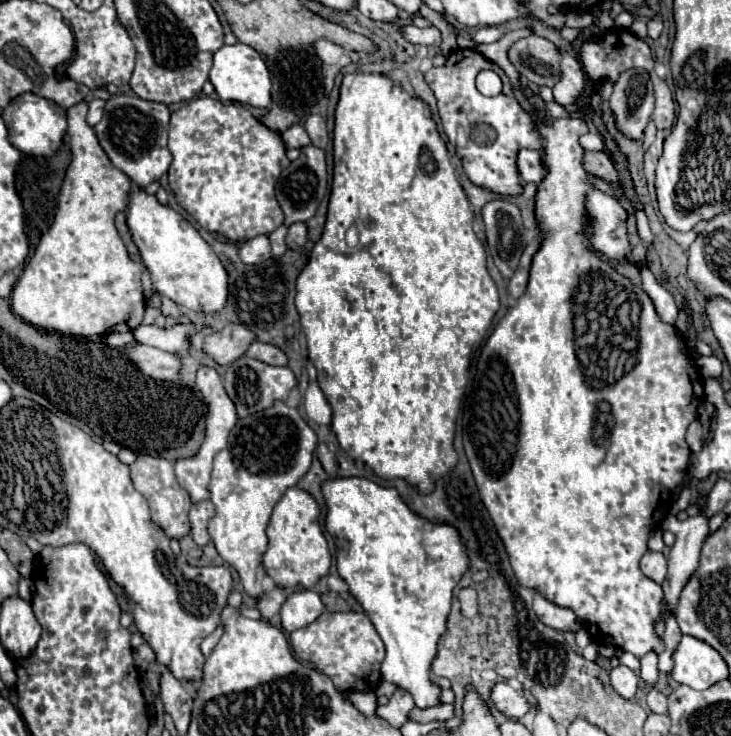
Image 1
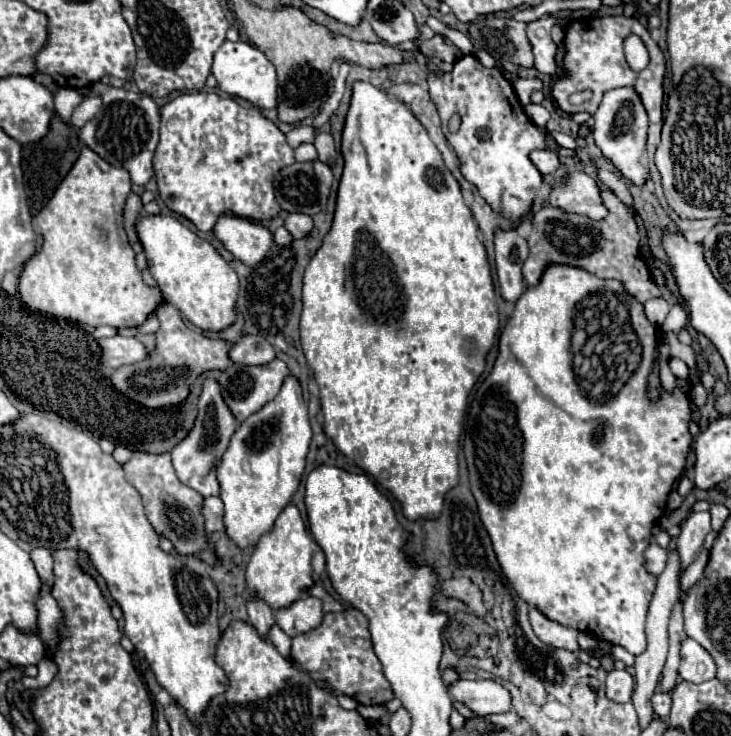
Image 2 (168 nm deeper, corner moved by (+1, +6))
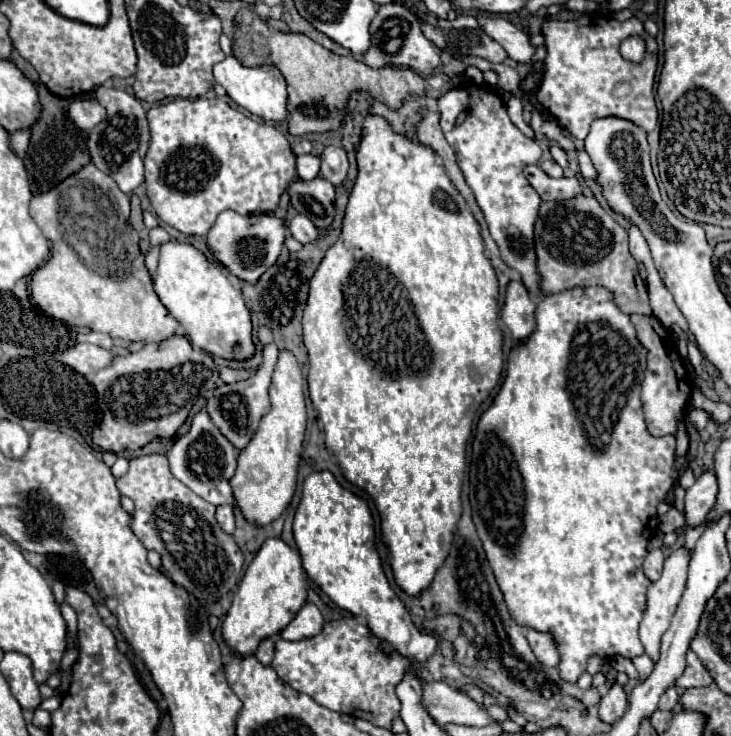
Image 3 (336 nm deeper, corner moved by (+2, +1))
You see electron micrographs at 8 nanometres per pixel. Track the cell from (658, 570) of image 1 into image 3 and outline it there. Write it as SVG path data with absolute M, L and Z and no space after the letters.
M653 549L653 551L647 553L645 563L643 563L643 571L645 571L645 575L647 575L651 581L657 581L657 579L661 577L663 561L665 561L665 555L663 555L661 549Z

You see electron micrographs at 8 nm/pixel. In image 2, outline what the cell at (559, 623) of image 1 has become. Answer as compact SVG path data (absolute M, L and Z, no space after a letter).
M530 606L528 618L530 618L530 624L532 624L536 636L542 642L546 642L554 648L566 648L570 652L580 650L580 646L576 642L576 636L578 636L576 628L566 628L554 620L550 620L548 616L542 616L542 612L538 612L538 608L534 608L534 606Z

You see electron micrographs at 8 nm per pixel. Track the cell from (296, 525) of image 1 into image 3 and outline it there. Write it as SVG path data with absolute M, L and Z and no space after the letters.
M267 539L255 559L249 563L243 581L233 597L233 603L223 621L223 641L237 657L255 655L259 643L277 637L285 625L297 615L297 609L307 601L307 585L303 577L301 557L283 539Z

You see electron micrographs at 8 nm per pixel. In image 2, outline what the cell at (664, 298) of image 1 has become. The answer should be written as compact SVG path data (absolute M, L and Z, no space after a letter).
M654 298L654 300L648 300L644 304L644 308L646 308L646 316L648 316L650 324L656 326L656 328L660 328L662 322L664 322L664 318L668 316L670 304L664 298Z

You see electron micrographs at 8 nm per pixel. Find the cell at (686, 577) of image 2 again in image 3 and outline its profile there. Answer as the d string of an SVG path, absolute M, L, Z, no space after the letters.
M675 687L667 689L661 699L659 699L659 709L661 711L673 711L677 707L677 701L679 701L679 693L675 691Z

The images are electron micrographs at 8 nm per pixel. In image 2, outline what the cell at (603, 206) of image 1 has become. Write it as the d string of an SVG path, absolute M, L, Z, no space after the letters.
M574 172L560 184L552 186L550 204L564 212L590 216L592 220L604 220L608 216L596 180L584 172Z

